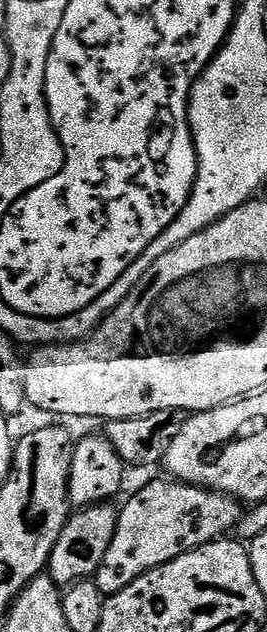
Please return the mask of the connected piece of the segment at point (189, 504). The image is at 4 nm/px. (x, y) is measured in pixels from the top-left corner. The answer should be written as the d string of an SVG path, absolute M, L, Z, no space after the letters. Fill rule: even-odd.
M151 481L143 485L118 510L117 531L113 531L113 543L101 559L101 567L94 575L94 583L104 598L117 595L129 587L141 575L153 571L158 565L169 563L197 547L220 540L238 526L245 509L228 493L214 493L197 485L185 485L181 481Z

